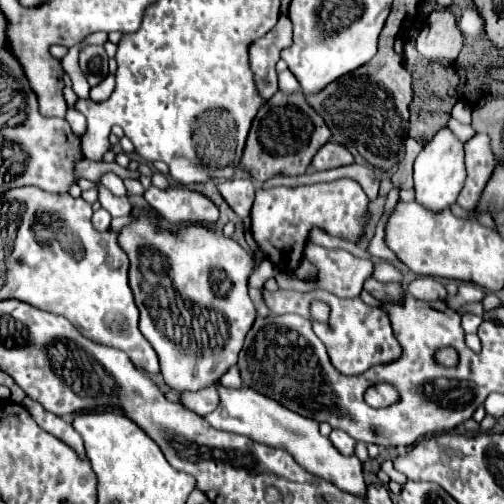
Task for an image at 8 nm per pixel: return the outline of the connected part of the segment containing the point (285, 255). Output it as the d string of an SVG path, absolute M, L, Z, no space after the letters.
M339 179L331 183L315 183L303 187L257 187L255 203L251 209L251 231L259 249L269 255L269 259L285 271L297 265L303 257L303 249L313 227L325 229L329 235L345 237L357 241L363 231L363 215L367 211L367 195L357 181Z

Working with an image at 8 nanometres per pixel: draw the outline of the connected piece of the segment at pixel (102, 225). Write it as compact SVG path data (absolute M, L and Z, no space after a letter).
M99 209L93 213L92 224L99 232L107 231L111 221L112 217L105 209Z

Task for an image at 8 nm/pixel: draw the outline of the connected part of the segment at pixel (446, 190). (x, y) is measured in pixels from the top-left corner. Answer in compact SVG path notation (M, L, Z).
M449 127L437 131L437 135L425 143L425 149L415 159L415 191L417 203L433 211L447 209L457 201L457 195L465 181L465 163L463 163L463 143L453 135Z

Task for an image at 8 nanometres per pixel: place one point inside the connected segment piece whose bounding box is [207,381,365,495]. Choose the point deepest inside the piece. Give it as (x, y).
(244, 411)

